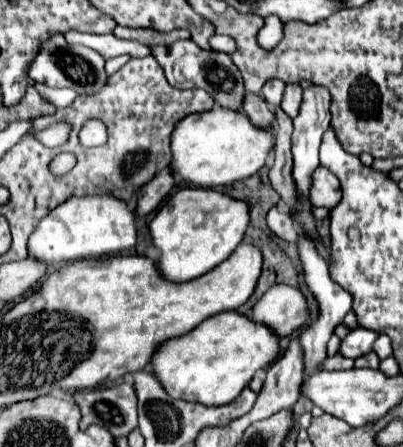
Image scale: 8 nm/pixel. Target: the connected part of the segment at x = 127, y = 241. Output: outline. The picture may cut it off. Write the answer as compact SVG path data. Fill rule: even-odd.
M111 194L95 196L73 196L67 202L51 210L43 222L37 226L35 234L29 238L29 256L55 264L55 262L73 262L83 258L111 256L121 250L133 248L137 244L137 226L135 210L127 206L125 200L119 200Z

